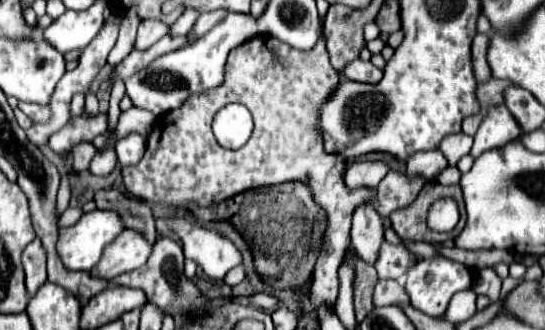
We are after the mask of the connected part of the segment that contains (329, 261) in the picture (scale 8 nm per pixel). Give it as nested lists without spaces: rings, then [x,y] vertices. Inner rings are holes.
[[[320,32],[318,44],[308,50],[230,50],[226,62],[224,82],[218,88],[206,90],[202,94],[190,94],[186,102],[178,110],[170,110],[156,120],[156,130],[148,136],[148,146],[144,158],[136,166],[122,168],[122,184],[126,192],[140,200],[150,200],[172,210],[184,208],[186,204],[196,206],[212,206],[220,204],[244,190],[282,184],[290,180],[306,182],[312,188],[312,196],[318,206],[322,206],[328,214],[328,230],[324,238],[322,252],[316,262],[314,280],[310,286],[310,302],[312,310],[318,314],[320,306],[326,304],[334,308],[338,298],[338,268],[344,260],[344,250],[350,248],[350,226],[352,214],[356,206],[376,202],[376,190],[372,188],[348,188],[344,182],[348,162],[340,154],[328,154],[324,150],[324,136],[320,132],[320,106],[330,100],[334,90],[340,84],[340,74],[330,68],[328,52],[326,52],[326,36]],[[230,102],[244,104],[254,118],[254,132],[250,140],[238,150],[222,148],[212,134],[212,118],[214,114]]]

